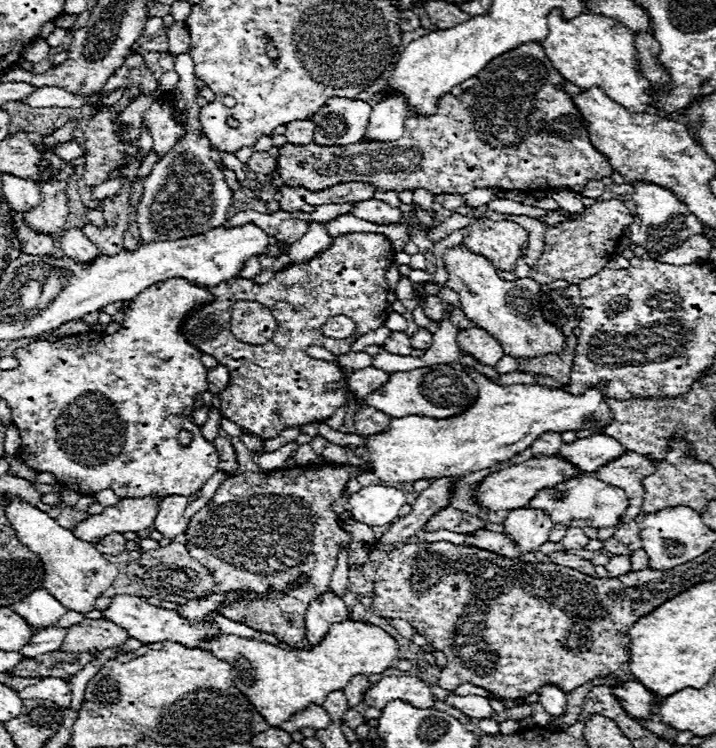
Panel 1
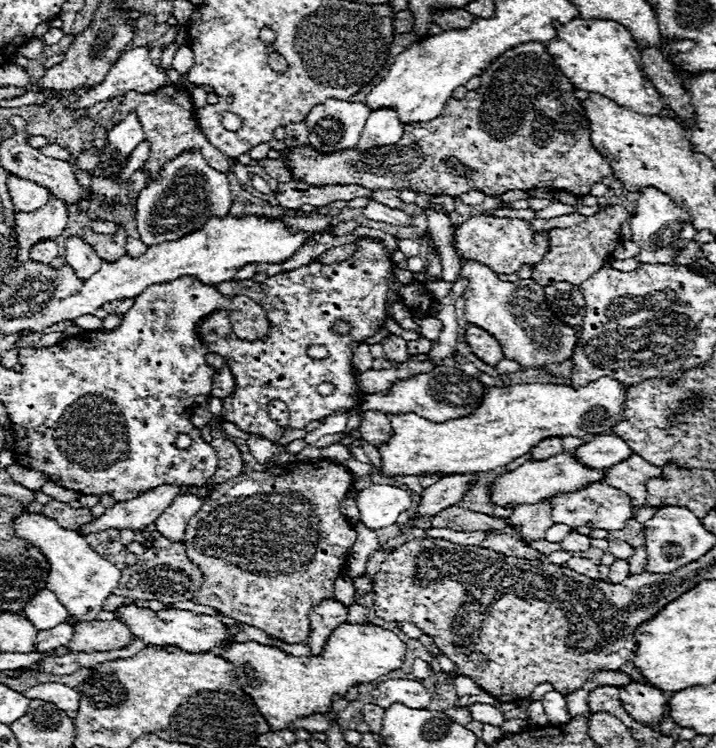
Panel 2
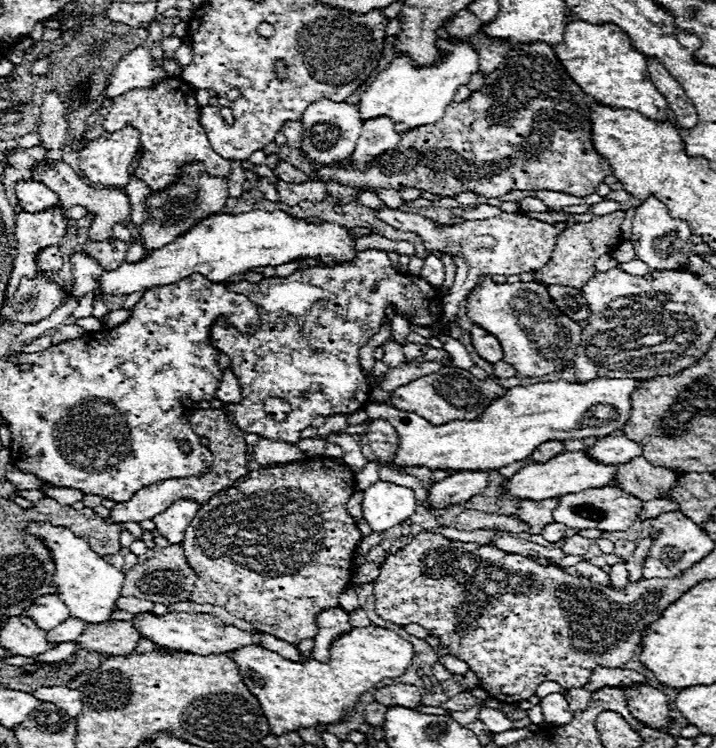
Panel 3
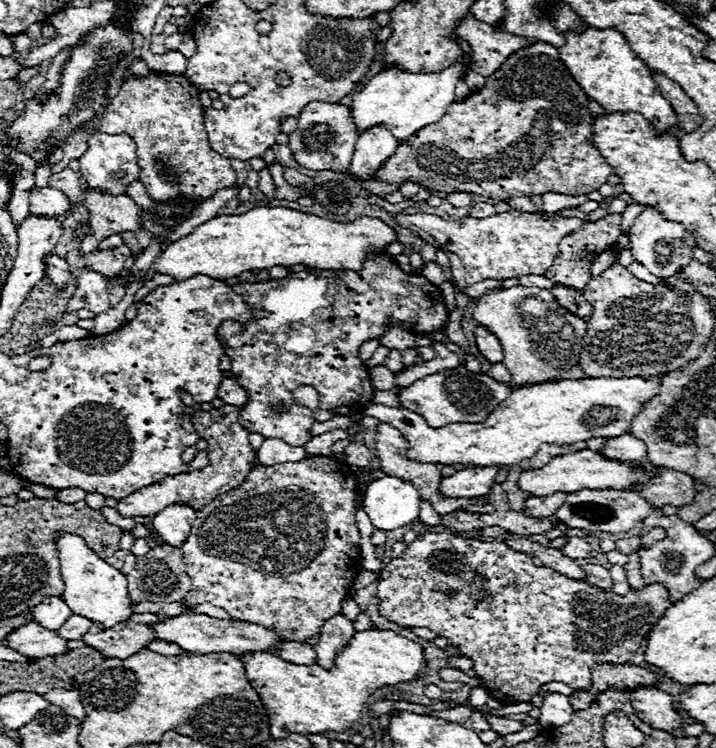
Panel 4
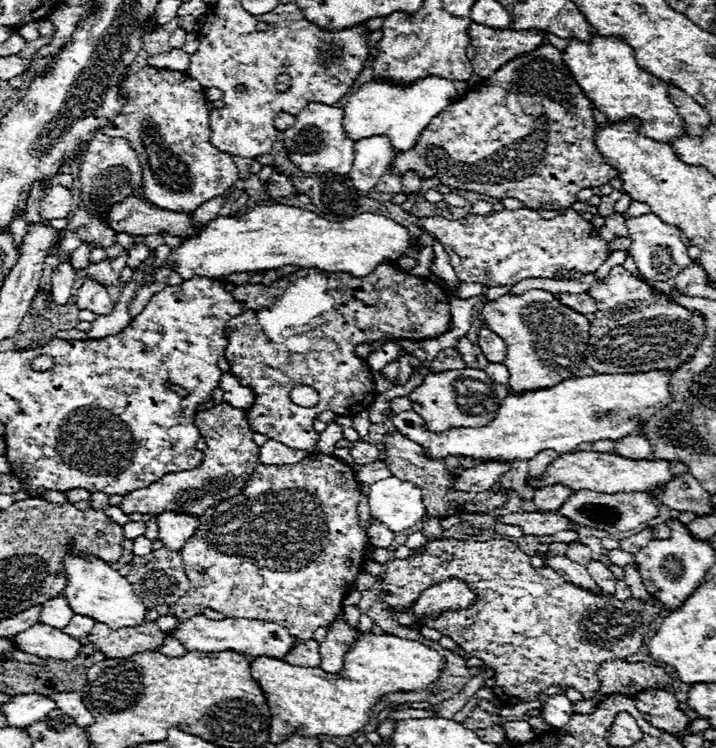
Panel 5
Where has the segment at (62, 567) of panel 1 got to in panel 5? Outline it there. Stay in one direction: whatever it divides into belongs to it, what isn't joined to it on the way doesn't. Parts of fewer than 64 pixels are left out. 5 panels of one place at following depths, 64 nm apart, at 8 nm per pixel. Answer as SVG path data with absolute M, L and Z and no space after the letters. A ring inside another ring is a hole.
M66 554L64 558L64 576L66 576L66 588L64 588L64 598L70 604L70 608L76 614L90 616L92 620L98 620L106 624L108 628L124 628L124 626L138 626L144 622L146 606L140 602L140 598L134 596L132 586L124 576L118 574L108 562L88 556L72 556Z

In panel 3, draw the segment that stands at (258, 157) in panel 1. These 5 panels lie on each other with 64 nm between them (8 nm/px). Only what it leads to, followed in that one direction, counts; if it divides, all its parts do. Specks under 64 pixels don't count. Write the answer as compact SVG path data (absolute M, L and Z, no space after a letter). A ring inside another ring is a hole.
M278 162L278 166L274 168L274 176L278 178L278 180L286 180L286 182L308 182L310 178L304 174L304 172L300 172L298 168L294 168L292 164L288 164L288 162Z

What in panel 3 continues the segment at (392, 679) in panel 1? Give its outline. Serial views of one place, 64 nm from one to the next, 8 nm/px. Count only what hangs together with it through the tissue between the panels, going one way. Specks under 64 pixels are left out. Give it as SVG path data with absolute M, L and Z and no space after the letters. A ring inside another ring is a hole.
M392 684L392 686L378 688L374 692L376 702L380 702L384 706L406 706L406 708L420 706L422 696L424 696L424 692L412 684Z

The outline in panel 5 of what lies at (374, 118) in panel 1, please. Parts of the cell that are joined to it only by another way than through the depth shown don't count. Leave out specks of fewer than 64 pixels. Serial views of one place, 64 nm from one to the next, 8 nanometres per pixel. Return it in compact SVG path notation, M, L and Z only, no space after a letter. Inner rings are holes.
M370 136L356 142L350 178L354 180L354 186L362 196L372 190L378 178L386 172L392 158L394 148L388 136Z

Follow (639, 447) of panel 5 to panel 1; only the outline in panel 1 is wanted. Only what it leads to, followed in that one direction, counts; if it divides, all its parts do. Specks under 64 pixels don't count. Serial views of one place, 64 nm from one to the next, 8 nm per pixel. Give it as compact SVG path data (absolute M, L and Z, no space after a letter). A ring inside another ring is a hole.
M594 434L588 438L578 438L574 442L562 442L558 458L566 458L580 472L598 472L600 466L618 458L626 448L604 434Z

